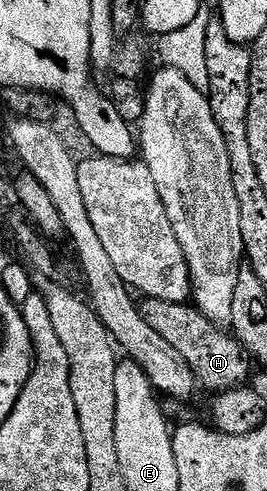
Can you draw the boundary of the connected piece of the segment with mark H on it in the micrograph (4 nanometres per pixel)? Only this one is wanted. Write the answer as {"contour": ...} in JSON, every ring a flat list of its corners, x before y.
{"contour":[[146,299,144,303,140,305,140,309,147,326,157,331,159,338,167,338,167,342,171,342,171,346,179,350,202,389,210,388,211,393,218,394,248,381,245,379,249,376,251,360,236,335,230,334,224,327,212,324,192,303,176,304,151,299]]}

